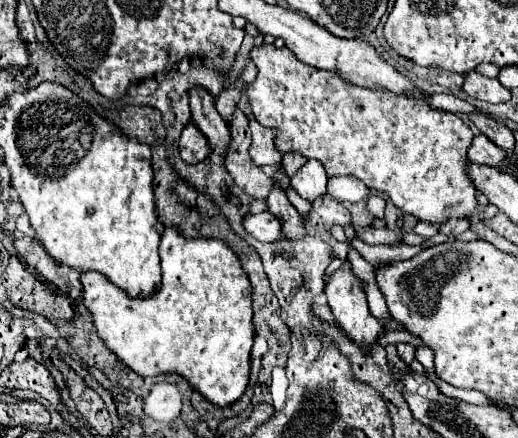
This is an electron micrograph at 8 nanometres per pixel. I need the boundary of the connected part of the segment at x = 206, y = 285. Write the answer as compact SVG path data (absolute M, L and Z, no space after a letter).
M164 229L160 243L162 261L162 285L146 299L132 299L124 295L114 283L104 279L96 271L80 275L84 305L90 311L96 331L104 345L136 371L140 377L156 377L174 373L186 379L200 395L204 395L216 407L228 407L236 403L248 385L250 375L250 349L254 339L252 325L252 287L240 267L236 253L218 239L184 239L176 229Z

